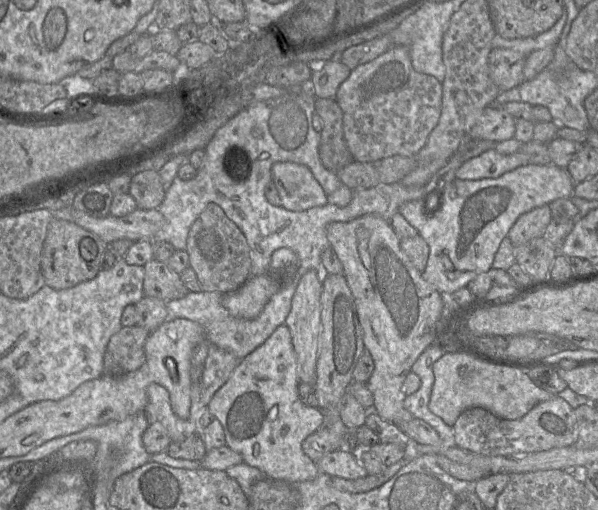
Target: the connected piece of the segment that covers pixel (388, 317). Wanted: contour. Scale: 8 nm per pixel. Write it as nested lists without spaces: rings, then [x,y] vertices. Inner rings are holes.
[[[369,214],[358,217],[348,222],[331,222],[326,227],[326,235],[327,239],[336,253],[338,259],[340,260],[343,270],[344,276],[347,280],[348,286],[352,292],[357,314],[359,318],[359,322],[361,324],[363,330],[363,341],[366,352],[368,352],[374,361],[374,370],[366,383],[368,389],[372,392],[374,397],[374,409],[373,412],[377,413],[382,419],[392,422],[395,425],[400,423],[405,423],[410,421],[413,418],[413,415],[404,408],[404,399],[406,398],[406,394],[402,392],[402,384],[406,375],[411,371],[412,365],[415,363],[417,358],[421,355],[422,352],[425,351],[429,346],[435,344],[437,339],[437,323],[440,320],[443,312],[443,301],[440,293],[423,277],[422,273],[420,273],[412,264],[407,255],[402,251],[400,247],[400,239],[394,232],[391,223],[378,215]]]

